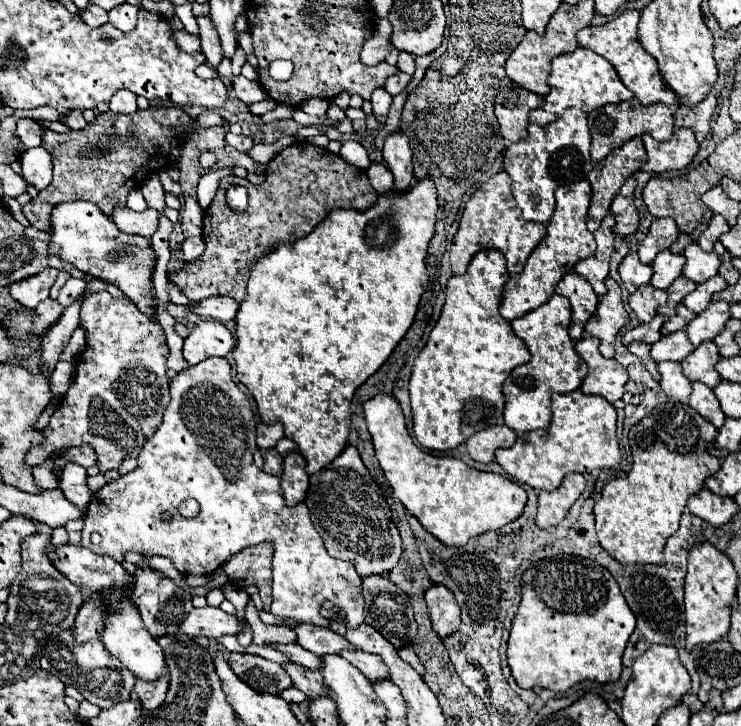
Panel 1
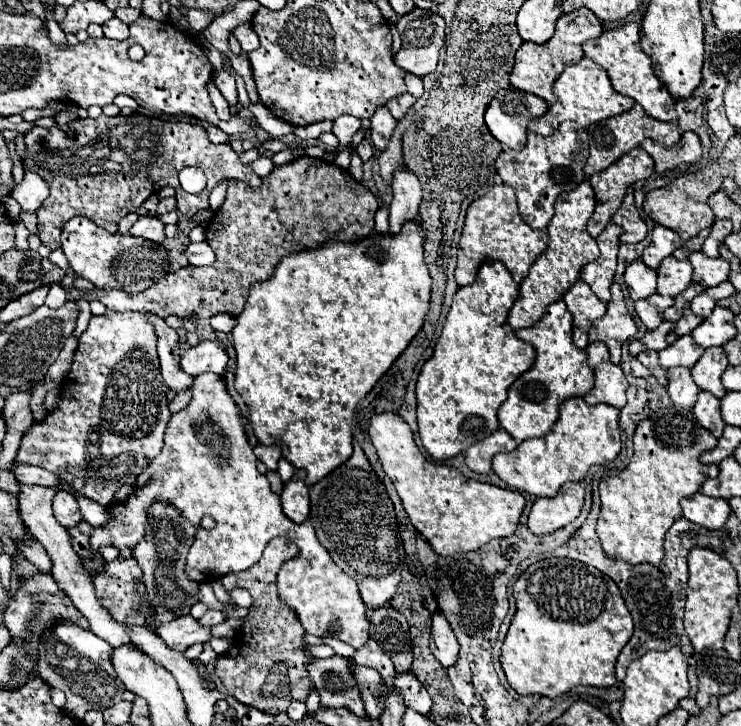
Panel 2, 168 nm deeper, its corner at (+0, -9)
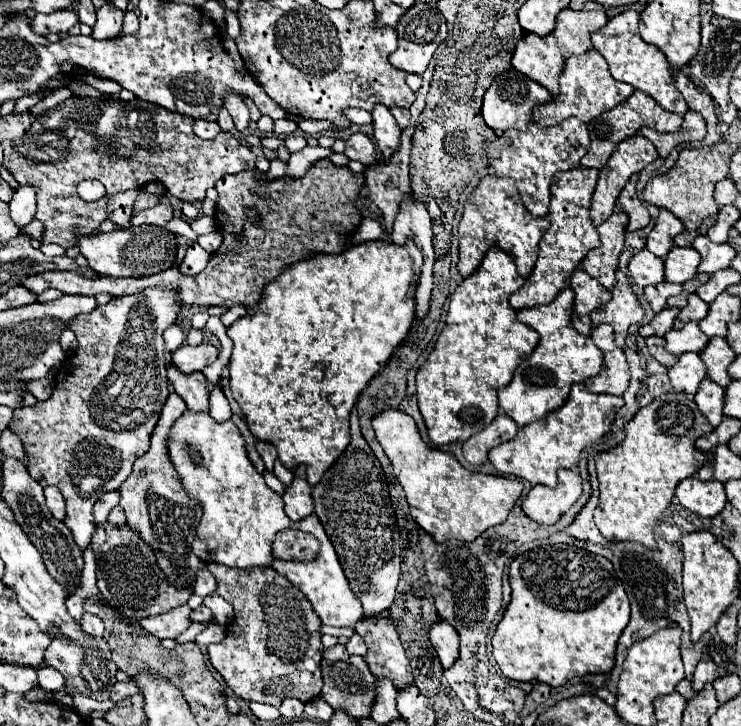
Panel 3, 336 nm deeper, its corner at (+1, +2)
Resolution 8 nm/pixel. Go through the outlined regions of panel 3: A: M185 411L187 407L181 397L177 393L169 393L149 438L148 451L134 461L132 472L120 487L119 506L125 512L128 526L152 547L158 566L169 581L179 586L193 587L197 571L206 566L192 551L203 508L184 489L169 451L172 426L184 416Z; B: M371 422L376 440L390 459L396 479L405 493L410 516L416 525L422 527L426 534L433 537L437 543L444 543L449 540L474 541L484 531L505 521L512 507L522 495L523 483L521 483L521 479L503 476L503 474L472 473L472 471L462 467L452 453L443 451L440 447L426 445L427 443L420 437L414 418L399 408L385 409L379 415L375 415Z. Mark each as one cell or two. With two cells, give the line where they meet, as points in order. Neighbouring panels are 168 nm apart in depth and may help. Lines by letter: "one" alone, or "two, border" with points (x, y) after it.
A: one
B: one

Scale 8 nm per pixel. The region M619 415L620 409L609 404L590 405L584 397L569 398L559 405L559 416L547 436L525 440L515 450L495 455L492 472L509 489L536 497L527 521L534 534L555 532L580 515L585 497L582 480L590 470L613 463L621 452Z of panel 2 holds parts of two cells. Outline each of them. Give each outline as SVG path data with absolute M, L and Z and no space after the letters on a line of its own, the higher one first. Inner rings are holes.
M573 397L559 405L559 416L551 432L543 438L533 438L518 443L511 452L495 455L492 460L492 472L505 482L509 489L527 492L534 497L552 498L558 494L561 486L567 482L580 482L587 477L590 470L613 463L622 449L619 427L620 409L609 404L586 404L584 397Z
M567 482L552 498L536 497L527 526L534 534L550 534L564 528L580 515L585 490L580 482Z

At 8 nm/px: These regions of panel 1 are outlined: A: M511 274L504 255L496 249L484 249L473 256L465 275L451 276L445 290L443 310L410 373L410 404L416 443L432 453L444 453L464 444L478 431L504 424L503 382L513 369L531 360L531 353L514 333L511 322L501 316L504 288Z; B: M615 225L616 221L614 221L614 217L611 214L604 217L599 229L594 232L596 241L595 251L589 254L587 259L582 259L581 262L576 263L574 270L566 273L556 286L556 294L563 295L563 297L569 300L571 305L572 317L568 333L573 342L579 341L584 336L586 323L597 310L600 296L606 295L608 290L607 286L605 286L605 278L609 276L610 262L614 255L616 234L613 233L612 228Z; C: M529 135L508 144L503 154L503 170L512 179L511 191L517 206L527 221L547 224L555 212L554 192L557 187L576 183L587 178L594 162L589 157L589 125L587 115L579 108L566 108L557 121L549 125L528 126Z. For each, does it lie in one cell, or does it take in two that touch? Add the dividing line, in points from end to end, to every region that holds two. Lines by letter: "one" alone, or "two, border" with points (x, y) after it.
A: one
B: two, border (573, 270), (580, 274), (599, 296)
C: one

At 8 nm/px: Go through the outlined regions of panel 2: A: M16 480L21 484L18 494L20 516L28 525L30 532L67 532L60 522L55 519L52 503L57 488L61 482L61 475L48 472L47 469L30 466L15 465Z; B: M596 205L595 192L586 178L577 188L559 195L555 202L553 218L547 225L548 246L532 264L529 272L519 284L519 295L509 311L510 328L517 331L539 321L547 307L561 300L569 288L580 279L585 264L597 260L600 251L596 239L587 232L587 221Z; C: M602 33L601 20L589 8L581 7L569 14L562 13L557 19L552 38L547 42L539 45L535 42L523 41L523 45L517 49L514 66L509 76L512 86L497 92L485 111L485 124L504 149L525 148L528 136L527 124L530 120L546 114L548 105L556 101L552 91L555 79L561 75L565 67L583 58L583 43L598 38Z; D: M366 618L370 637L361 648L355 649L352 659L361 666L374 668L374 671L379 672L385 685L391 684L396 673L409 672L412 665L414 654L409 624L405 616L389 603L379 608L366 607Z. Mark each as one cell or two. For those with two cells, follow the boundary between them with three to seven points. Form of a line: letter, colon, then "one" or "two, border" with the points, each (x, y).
A: two, border (21, 486), (23, 484), (38, 484), (56, 487)
B: one
C: two, border (512, 86), (522, 91), (533, 93), (541, 97), (548, 104)
D: two, border (370, 637), (388, 655), (396, 672)

